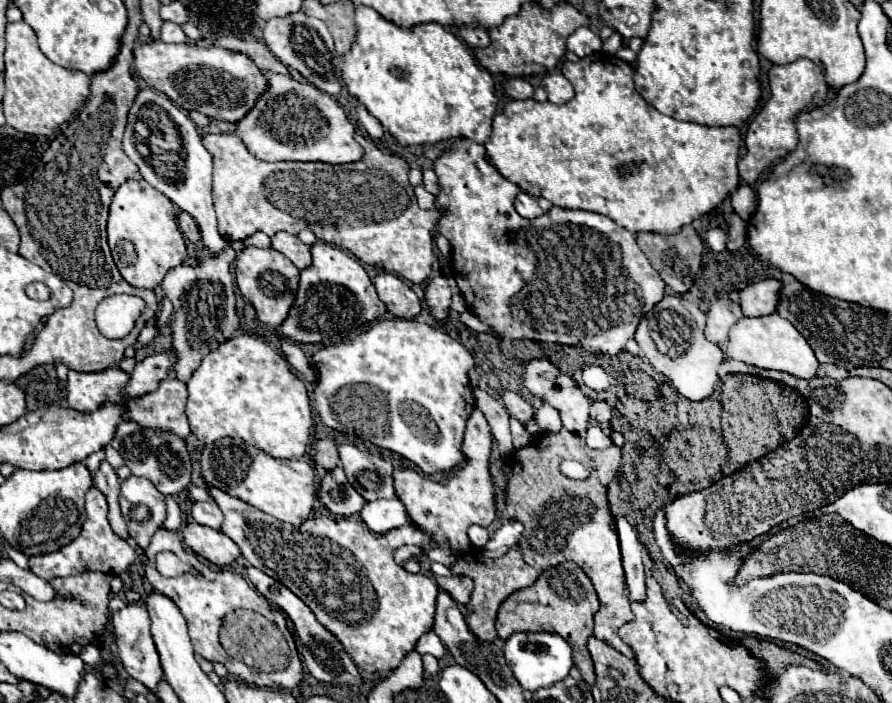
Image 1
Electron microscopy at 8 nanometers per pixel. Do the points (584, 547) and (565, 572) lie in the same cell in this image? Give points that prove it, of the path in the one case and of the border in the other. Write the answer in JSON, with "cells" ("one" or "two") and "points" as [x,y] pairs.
{"cells":"two","points":[[549,570],[560,563],[573,561],[584,570],[584,573],[592,581],[600,600],[600,608],[594,615],[593,636]]}

